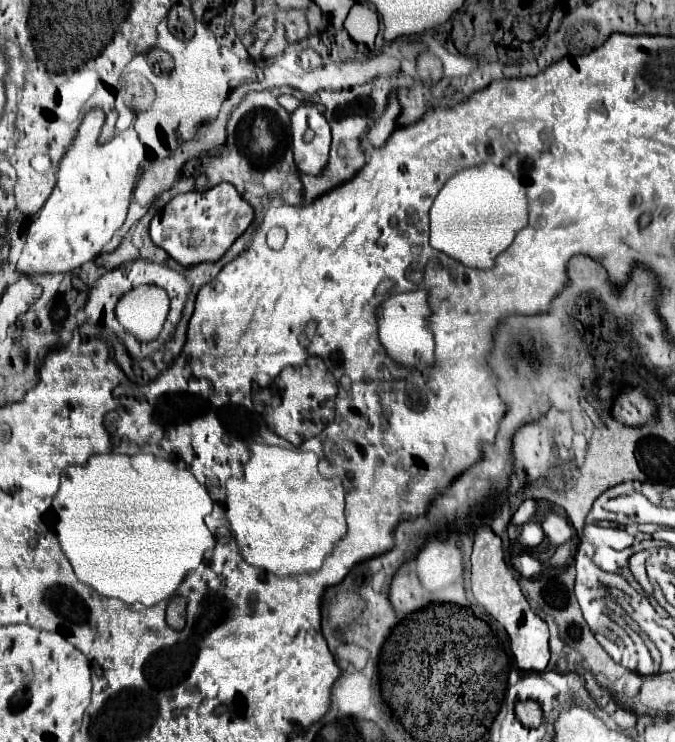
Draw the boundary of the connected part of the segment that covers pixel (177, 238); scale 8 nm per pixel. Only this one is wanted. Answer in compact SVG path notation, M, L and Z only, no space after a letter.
M219 184L205 192L187 192L175 196L163 212L155 214L151 220L151 240L155 246L163 248L179 264L201 264L219 260L229 246L241 236L253 220L251 206L239 196L233 184Z

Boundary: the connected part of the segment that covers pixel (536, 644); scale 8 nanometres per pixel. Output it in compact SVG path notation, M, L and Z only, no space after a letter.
M485 524L479 526L475 532L473 554L471 554L471 590L475 600L507 630L517 666L527 672L545 670L549 662L549 628L531 610L517 580L513 578L513 572L507 568L501 550L501 538L493 534L493 530Z

